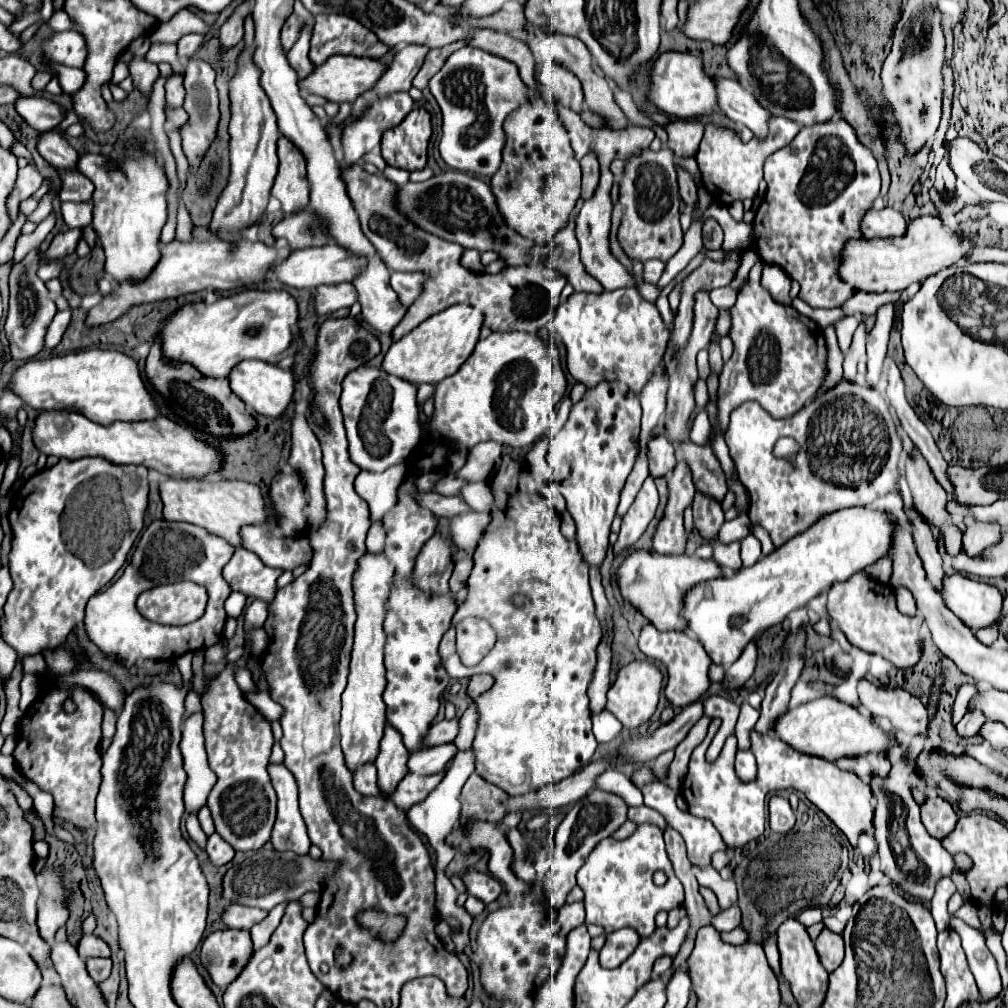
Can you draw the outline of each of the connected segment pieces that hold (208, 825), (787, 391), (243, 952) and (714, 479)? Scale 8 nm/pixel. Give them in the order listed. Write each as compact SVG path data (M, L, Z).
M203 806L201 810L199 810L199 824L201 824L201 828L203 828L203 832L207 834L207 836L211 836L213 832L215 832L215 828L213 828L213 820L211 820L211 814L209 814L209 810Z
M759 260L751 268L749 286L739 290L737 302L731 308L733 328L729 336L735 350L719 376L717 428L713 428L711 438L717 430L721 430L721 434L727 432L731 410L747 400L757 401L773 418L793 416L817 394L827 378L827 346L821 326L811 320L809 334L807 316L799 314L793 306L775 302L773 296L759 286L763 266L765 264Z
M217 930L203 940L201 962L211 974L213 982L227 988L243 970L253 952L251 936L247 930Z
M687 442L687 444L683 444L681 452L693 472L695 488L721 502L727 492L727 484L725 484L725 474L721 470L721 464L719 464L713 448Z

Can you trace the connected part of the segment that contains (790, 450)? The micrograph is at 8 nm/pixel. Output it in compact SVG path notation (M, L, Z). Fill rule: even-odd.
M789 437L780 438L775 444L775 456L783 458L795 456L795 440Z

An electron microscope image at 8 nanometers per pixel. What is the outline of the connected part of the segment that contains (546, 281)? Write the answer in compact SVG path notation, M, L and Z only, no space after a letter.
M351 164L351 166L343 166L341 168L341 176L343 182L347 186L347 194L353 200L355 210L359 212L359 220L361 220L361 230L363 234L371 240L371 244L375 246L375 250L379 252L379 256L383 258L383 262L397 272L431 272L431 280L427 280L427 292L423 292L423 300L419 300L419 304L413 304L407 310L407 316L403 318L403 324L399 324L393 332L393 340L403 338L405 334L409 334L413 328L417 328L423 320L427 320L429 316L441 312L443 308L449 308L451 304L471 304L475 308L479 308L485 316L485 326L489 326L491 330L523 330L523 332L537 332L541 328L545 328L553 316L555 316L555 308L559 304L559 296L563 286L567 284L567 280L563 280L563 276L559 276L559 272L551 272L551 268L543 268L543 264L533 264L531 268L503 268L497 274L475 274L475 272L467 272L461 264L459 264L459 256L463 254L463 248L459 244L451 244L445 240L439 240L437 236L431 236L429 232L423 232L421 228L415 228L415 224L411 224L409 220L403 220L403 216L399 216L399 212L395 212L395 208L391 208L391 192L395 192L395 184L391 184L389 180L385 180L381 174L367 174L361 164Z

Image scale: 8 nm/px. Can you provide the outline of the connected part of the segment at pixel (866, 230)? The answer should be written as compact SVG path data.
M895 208L871 210L863 218L863 238L899 238L907 232L907 220Z

